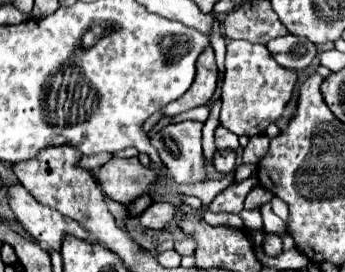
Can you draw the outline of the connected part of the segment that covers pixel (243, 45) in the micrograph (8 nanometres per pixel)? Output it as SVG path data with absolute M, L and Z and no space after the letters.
M229 40L227 44L227 60L225 60L225 76L221 86L221 124L235 132L237 136L255 136L265 134L267 126L281 118L285 106L293 96L293 88L297 84L297 72L283 68L275 62L269 48L265 44L251 44L247 40Z

